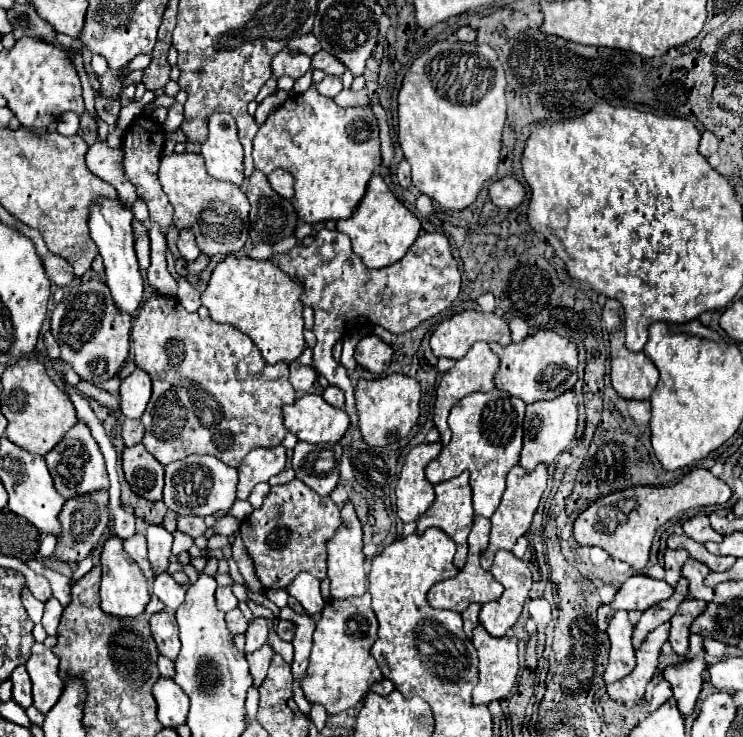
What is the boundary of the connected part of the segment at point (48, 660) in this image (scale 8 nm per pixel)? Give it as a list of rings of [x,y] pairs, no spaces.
[[[34,643],[26,669],[32,679],[34,707],[42,713],[48,713],[64,689],[64,683],[58,677],[58,659],[48,647],[44,647],[44,643]]]

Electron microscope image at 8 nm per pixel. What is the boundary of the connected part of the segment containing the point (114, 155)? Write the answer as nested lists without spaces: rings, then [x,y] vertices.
[[[100,139],[86,153],[86,163],[88,163],[90,171],[100,175],[100,179],[108,181],[110,185],[114,185],[118,191],[118,199],[124,199],[124,207],[130,209],[134,205],[134,201],[138,199],[138,195],[136,195],[134,185],[124,177],[120,161],[122,161],[122,151],[110,149]]]

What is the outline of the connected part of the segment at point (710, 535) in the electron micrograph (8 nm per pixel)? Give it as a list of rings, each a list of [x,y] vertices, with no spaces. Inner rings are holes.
[[[696,515],[692,519],[686,519],[686,523],[682,525],[684,527],[684,533],[698,541],[698,543],[706,543],[706,541],[720,541],[722,535],[716,533],[712,527],[710,527],[710,521],[706,515]]]

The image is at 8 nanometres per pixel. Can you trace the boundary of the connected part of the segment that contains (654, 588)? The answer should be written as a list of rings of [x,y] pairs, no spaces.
[[[648,575],[630,577],[620,587],[614,601],[608,605],[602,605],[598,609],[598,629],[606,631],[610,619],[616,611],[632,611],[632,609],[646,611],[648,607],[652,607],[652,603],[660,603],[662,599],[670,599],[672,591],[674,589],[666,581],[658,581]]]

